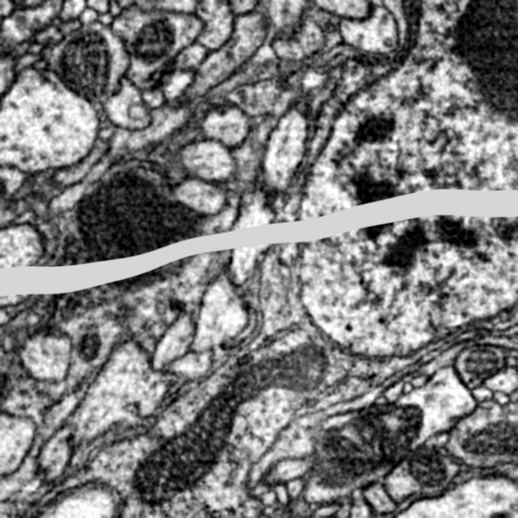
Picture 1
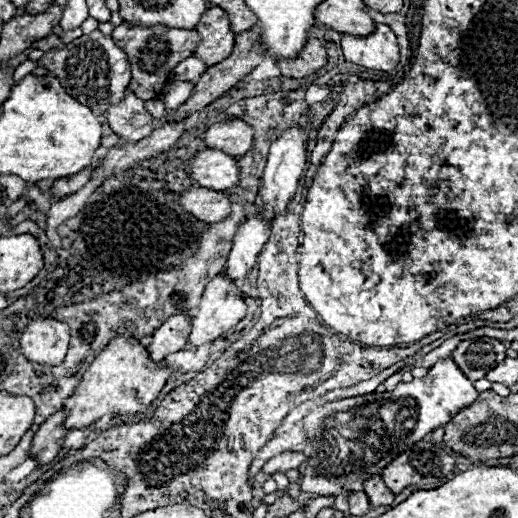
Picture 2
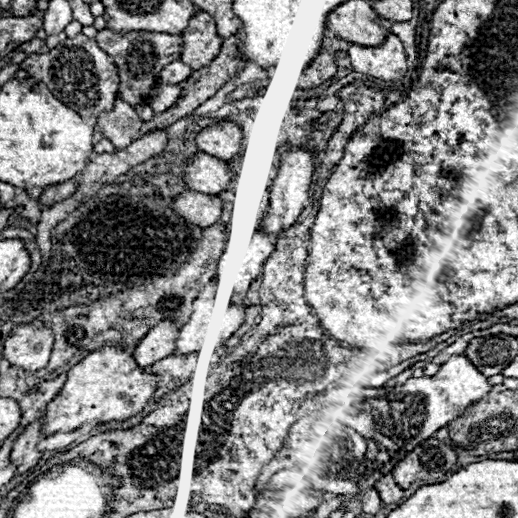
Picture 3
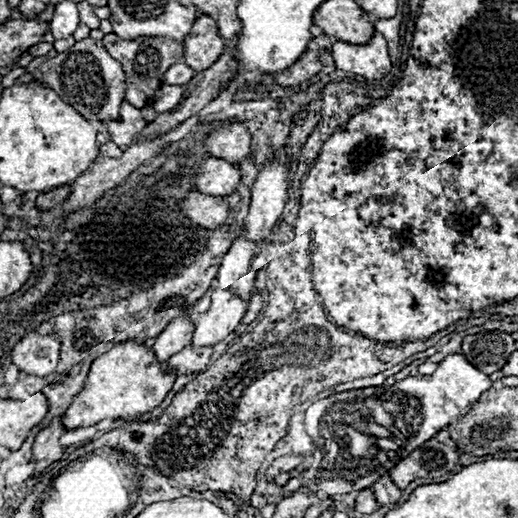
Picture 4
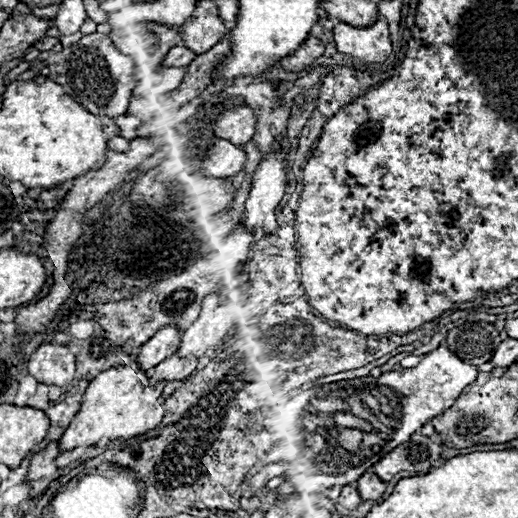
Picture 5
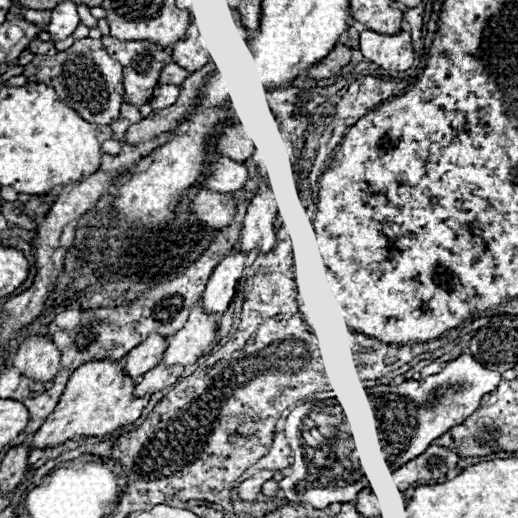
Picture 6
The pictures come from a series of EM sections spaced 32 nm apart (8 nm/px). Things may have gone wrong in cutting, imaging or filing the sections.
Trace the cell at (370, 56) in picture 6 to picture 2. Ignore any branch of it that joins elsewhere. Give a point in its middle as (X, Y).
(381, 52)

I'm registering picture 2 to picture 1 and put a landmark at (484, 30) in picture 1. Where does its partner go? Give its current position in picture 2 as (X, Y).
(486, 44)

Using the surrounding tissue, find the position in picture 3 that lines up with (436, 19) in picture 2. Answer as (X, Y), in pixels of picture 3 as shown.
(444, 28)

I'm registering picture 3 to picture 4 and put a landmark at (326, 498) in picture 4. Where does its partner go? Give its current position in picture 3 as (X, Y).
(332, 500)

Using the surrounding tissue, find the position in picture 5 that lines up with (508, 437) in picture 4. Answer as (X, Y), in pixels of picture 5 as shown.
(492, 429)

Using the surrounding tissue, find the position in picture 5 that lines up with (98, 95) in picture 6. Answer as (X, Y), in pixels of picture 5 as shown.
(106, 91)

